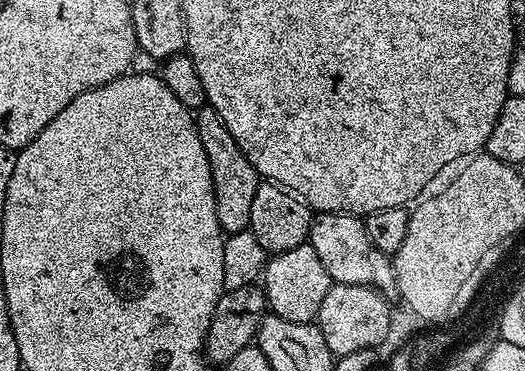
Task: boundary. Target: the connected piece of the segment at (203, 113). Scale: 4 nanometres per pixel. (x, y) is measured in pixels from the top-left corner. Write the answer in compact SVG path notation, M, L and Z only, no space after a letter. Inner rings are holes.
M203 106L197 109L194 125L200 134L200 146L204 146L204 154L208 154L216 198L216 218L220 222L223 233L231 234L249 229L252 218L252 198L256 198L256 190L260 183L257 170L242 153L236 138L228 134L228 126L224 126L220 114L216 114L214 108Z

